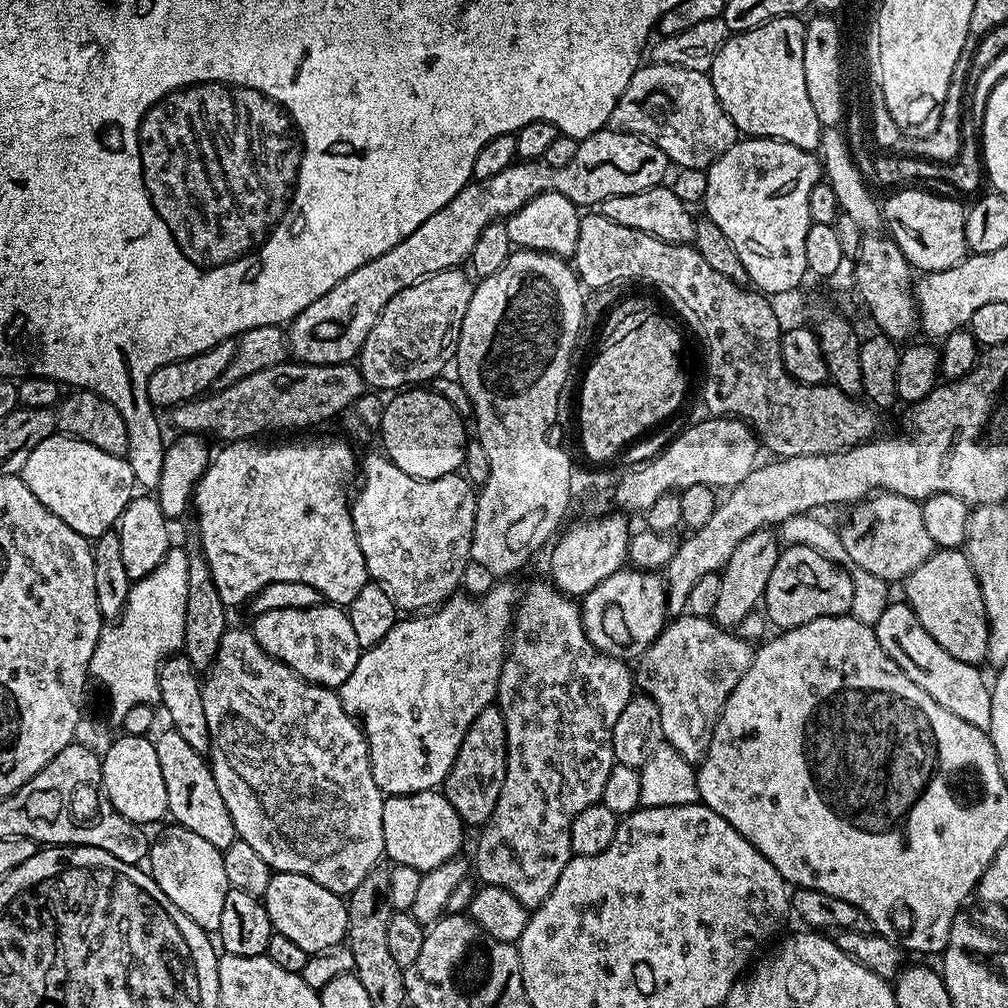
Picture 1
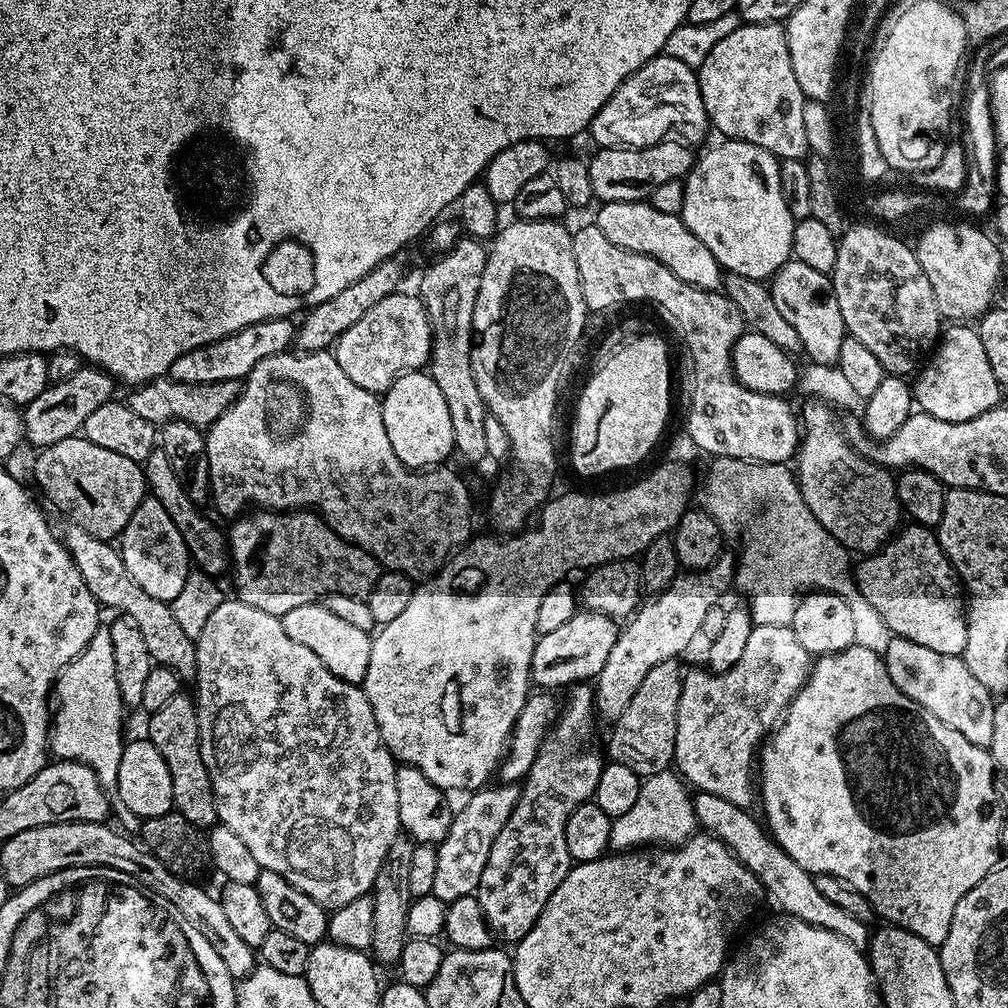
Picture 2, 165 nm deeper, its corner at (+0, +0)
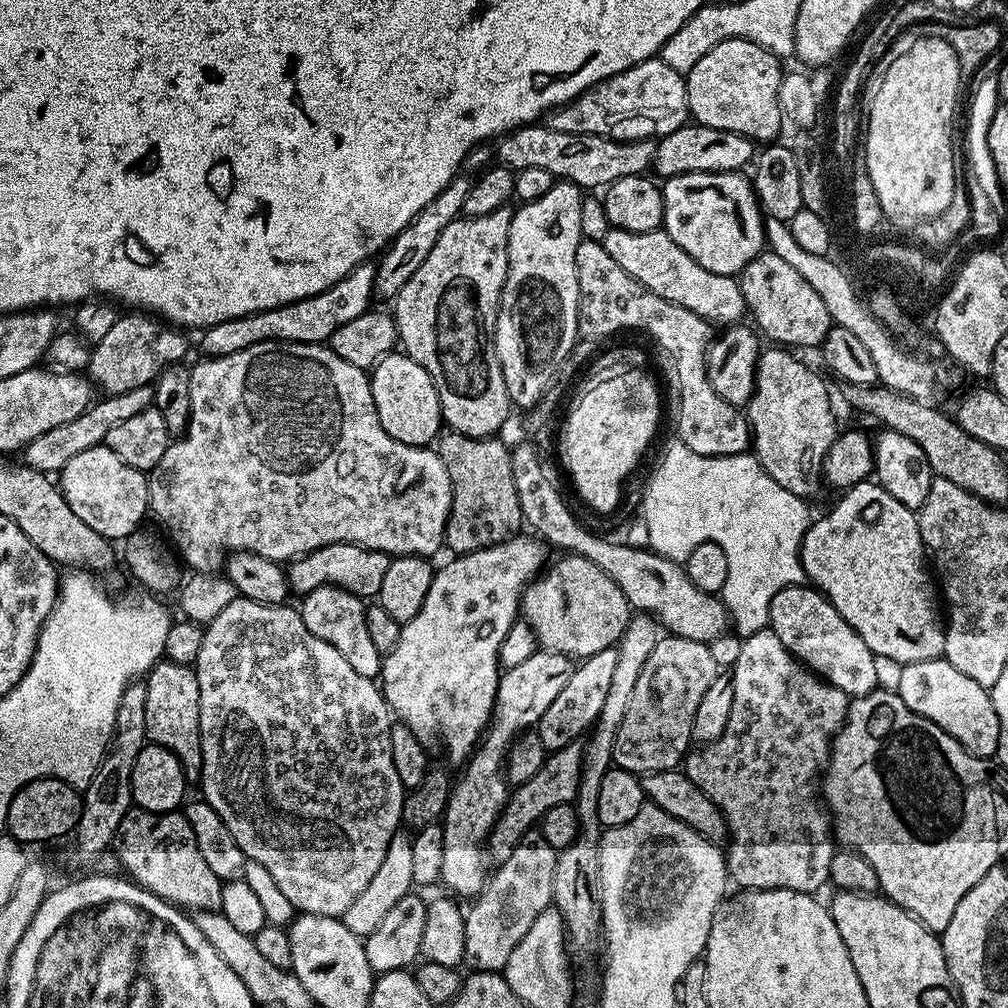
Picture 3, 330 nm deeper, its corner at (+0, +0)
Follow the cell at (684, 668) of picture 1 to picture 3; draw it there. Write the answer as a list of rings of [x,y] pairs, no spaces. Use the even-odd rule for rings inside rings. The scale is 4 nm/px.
[[[769,627],[763,628],[761,632],[753,636],[743,637],[741,653],[738,655],[736,664],[731,667],[730,675],[734,686],[734,706],[730,710],[730,722],[726,722],[726,730],[713,744],[706,744],[699,750],[689,751],[683,761],[682,771],[714,801],[724,816],[724,822],[728,826],[728,836],[730,841],[732,840],[732,845],[726,848],[728,879],[737,889],[785,888],[795,892],[819,893],[819,888],[829,883],[830,858],[838,851],[838,848],[834,843],[834,829],[830,813],[822,803],[822,796],[818,791],[818,781],[825,771],[828,754],[832,751],[833,739],[840,727],[844,725],[845,718],[848,717],[850,698],[833,684],[820,679],[815,672],[805,668],[795,656],[791,656],[786,646],[778,642],[778,634],[774,634]]]

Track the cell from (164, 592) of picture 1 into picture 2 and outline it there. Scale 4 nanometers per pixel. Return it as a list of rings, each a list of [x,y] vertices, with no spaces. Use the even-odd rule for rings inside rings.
[[[107,630],[96,632],[88,643],[88,649],[64,667],[54,689],[54,704],[54,723],[50,728],[51,755],[90,766],[109,802],[119,801],[116,789],[118,762],[122,762],[126,743],[126,736],[120,733],[120,719],[126,715],[126,709],[120,701],[118,678],[114,678],[114,650]]]

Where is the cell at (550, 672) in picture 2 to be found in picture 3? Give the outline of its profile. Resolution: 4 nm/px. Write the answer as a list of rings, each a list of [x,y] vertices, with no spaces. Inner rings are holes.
[[[538,650],[530,654],[526,662],[507,669],[501,675],[492,718],[477,743],[476,751],[463,765],[464,773],[460,780],[458,776],[455,781],[442,817],[446,854],[442,857],[440,880],[449,888],[447,891],[453,897],[475,898],[483,891],[484,883],[490,876],[490,860],[486,855],[485,844],[510,795],[510,785],[506,779],[508,750],[517,736],[539,725],[542,714],[546,714],[550,707],[550,702],[554,702],[562,686],[566,686],[573,667],[574,660],[571,656]]]

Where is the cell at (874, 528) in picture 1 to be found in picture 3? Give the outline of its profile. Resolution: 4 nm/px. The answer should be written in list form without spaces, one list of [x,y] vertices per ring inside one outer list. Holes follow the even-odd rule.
[[[784,346],[768,347],[758,358],[756,388],[746,405],[752,427],[750,448],[778,486],[808,498],[812,488],[821,487],[824,456],[838,435],[832,400],[823,378],[810,365],[803,364],[795,351]]]

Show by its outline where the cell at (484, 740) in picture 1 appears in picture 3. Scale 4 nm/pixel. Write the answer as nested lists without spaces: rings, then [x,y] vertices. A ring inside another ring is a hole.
[[[611,647],[598,650],[598,654],[581,659],[578,666],[573,667],[566,686],[562,686],[558,698],[550,702],[546,714],[542,714],[540,719],[538,731],[545,750],[549,753],[562,750],[566,746],[577,743],[591,729],[596,719],[602,714],[602,705],[606,703],[606,694],[610,691],[614,665],[617,662],[616,648]]]

